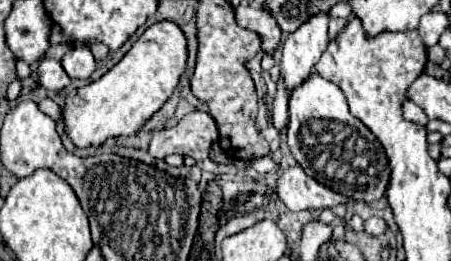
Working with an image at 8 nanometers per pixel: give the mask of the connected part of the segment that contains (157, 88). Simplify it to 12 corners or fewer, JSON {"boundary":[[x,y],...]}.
{"boundary":[[157,22],[97,82],[65,96],[77,148],[135,136],[187,64]]}

